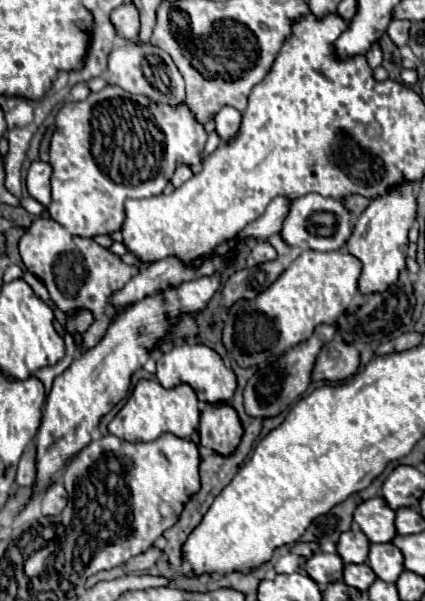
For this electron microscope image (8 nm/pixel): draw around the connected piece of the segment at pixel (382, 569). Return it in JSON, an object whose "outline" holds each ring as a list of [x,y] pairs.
{"outline":[[[393,543],[371,545],[367,565],[375,571],[375,575],[387,583],[395,583],[399,575],[405,571],[403,553]]]}

